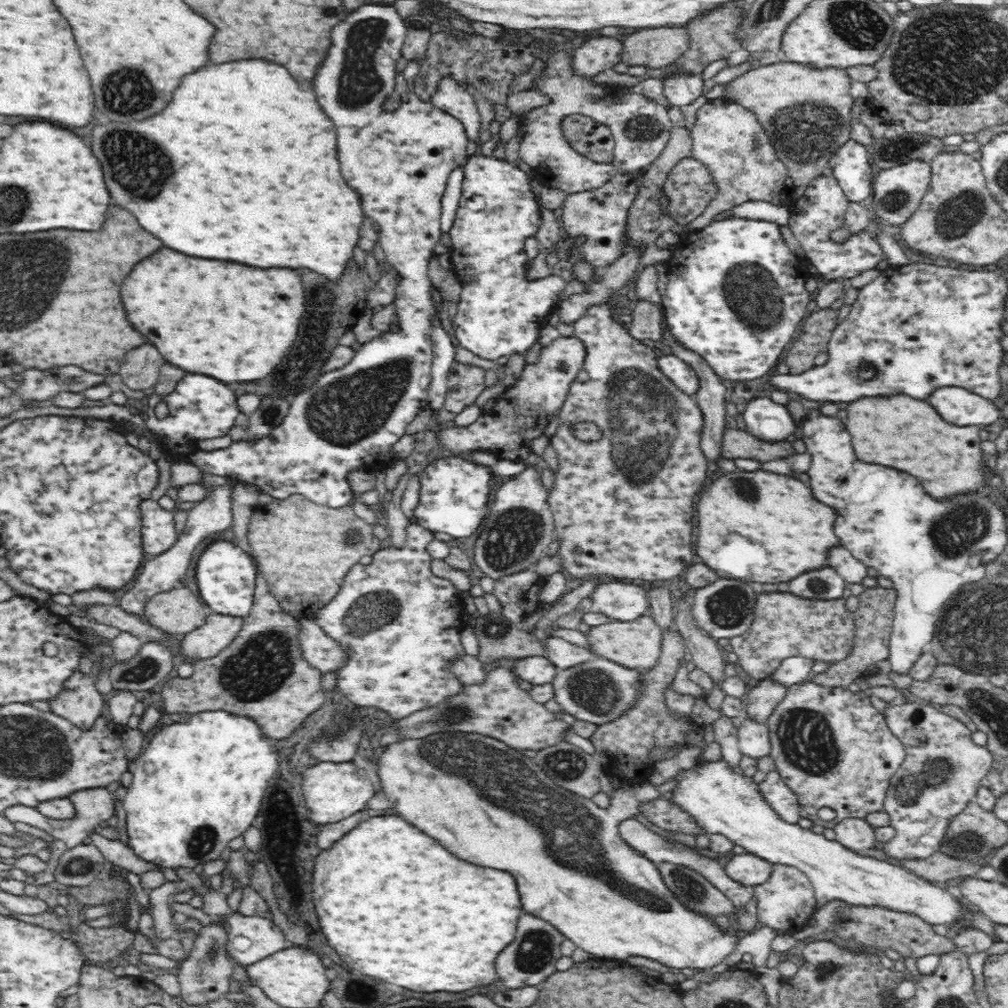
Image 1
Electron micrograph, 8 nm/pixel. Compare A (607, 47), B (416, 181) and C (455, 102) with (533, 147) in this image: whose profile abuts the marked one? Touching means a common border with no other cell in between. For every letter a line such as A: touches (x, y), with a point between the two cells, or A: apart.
A: touches (573, 70)
B: apart
C: apart

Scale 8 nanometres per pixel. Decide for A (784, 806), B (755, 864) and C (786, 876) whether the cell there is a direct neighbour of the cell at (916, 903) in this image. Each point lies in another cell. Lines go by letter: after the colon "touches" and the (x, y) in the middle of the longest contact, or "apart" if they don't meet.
A: touches (771, 806)
B: touches (761, 857)
C: touches (806, 877)

